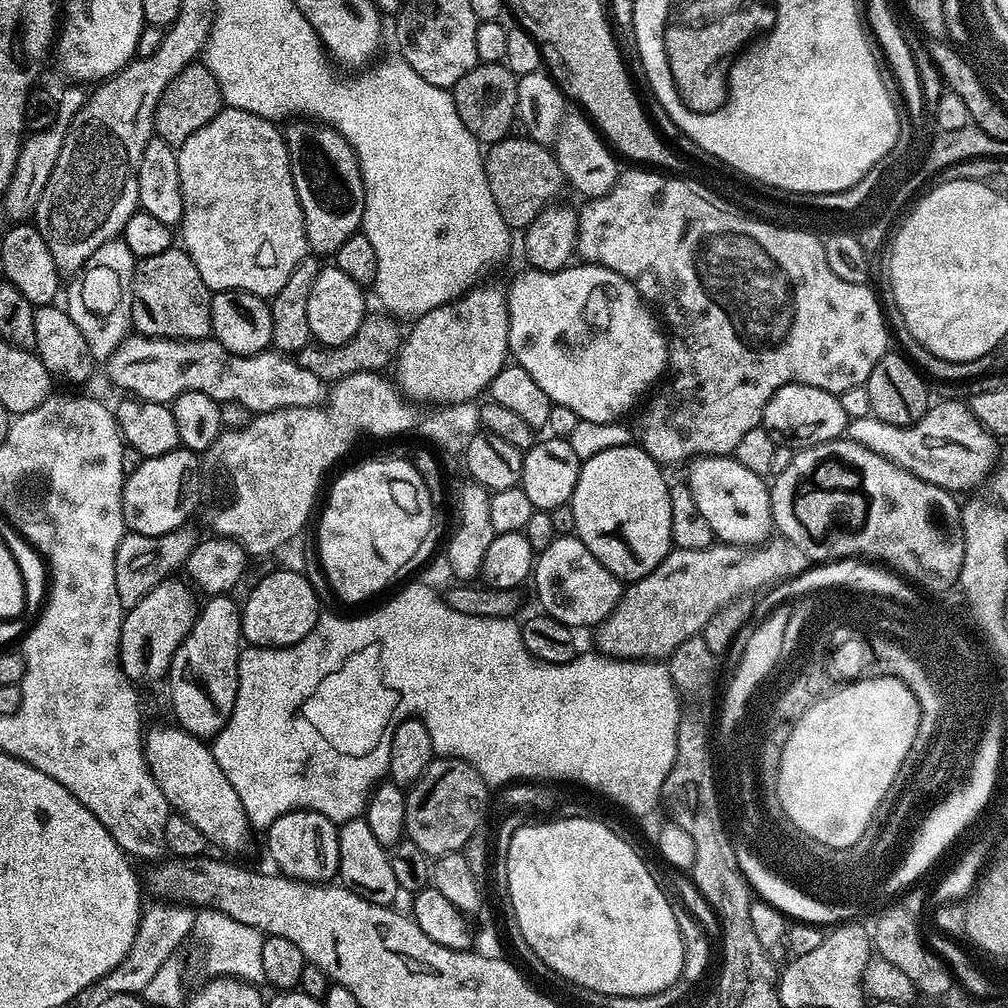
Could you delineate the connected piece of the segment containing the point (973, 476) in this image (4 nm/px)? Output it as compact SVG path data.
M941 399L939 403L933 403L928 413L910 426L890 426L890 422L882 422L882 418L873 415L866 418L854 418L848 422L847 439L858 442L858 446L866 446L866 450L874 450L874 454L882 454L882 458L894 462L898 467L905 468L910 474L934 486L944 488L953 494L961 494L960 492L974 487L983 476L985 479L991 473L998 463L1002 449L996 445L999 444L997 437L987 432L974 418L967 403L946 399Z

